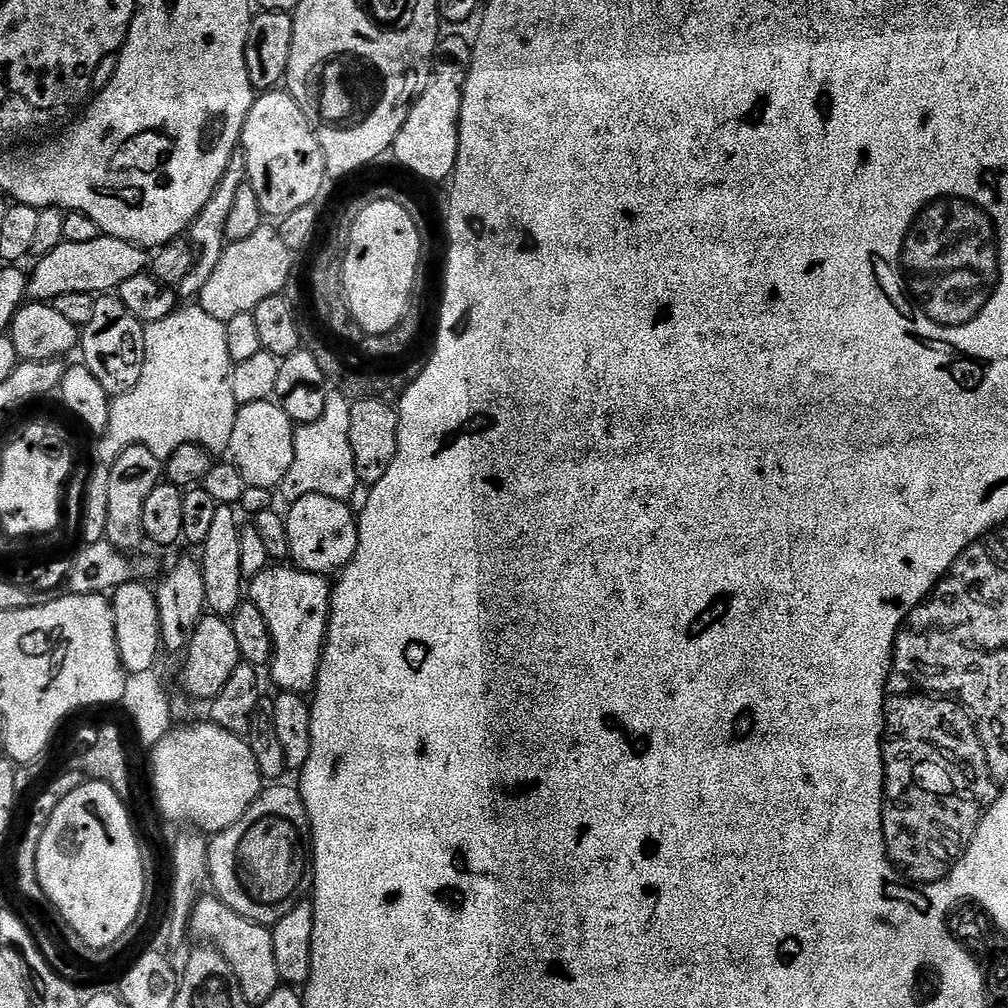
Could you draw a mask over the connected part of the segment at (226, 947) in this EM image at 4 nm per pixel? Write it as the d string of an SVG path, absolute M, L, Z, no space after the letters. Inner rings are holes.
M215 894L201 895L192 911L190 932L198 939L205 940L208 943L205 945L211 946L222 954L225 964L232 967L232 972L235 974L245 1001L249 1005L258 1006L262 1002L266 1002L266 998L270 998L270 994L274 994L274 990L281 987L282 981L278 974L278 966L274 963L274 944L271 931L263 924L255 924L252 920L247 920L245 916L239 916L234 909L222 903L219 896Z

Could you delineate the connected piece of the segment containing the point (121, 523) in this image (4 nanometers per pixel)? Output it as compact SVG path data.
M132 444L108 468L110 478L110 510L106 518L106 539L119 552L135 553L140 543L145 543L146 537L142 530L142 506L146 506L146 498L150 498L150 490L161 483L161 457L150 454L146 446Z

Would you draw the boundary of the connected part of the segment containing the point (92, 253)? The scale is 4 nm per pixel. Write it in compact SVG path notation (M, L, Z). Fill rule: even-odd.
M101 234L94 242L64 242L54 246L54 250L43 253L39 257L36 269L31 269L28 277L28 296L36 302L55 302L62 294L112 294L126 282L126 278L134 278L145 271L150 264L150 256L145 249L136 244L126 242L122 238Z

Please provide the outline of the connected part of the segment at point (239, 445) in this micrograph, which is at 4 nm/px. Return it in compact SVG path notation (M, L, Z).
M273 401L248 403L237 409L227 453L247 487L268 491L279 487L293 462L294 433L292 421Z

